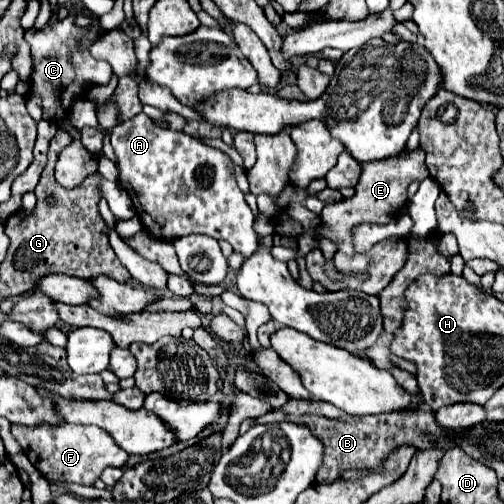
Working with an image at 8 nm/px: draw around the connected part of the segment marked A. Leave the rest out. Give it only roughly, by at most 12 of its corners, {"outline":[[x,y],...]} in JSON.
{"outline":[[144,113],[112,129],[144,229],[252,257],[226,153]]}

